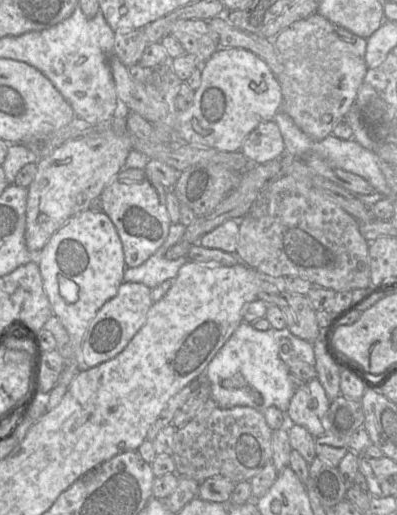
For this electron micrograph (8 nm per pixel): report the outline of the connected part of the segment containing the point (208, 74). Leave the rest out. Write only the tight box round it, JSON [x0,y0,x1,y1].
[173,48,281,152]

